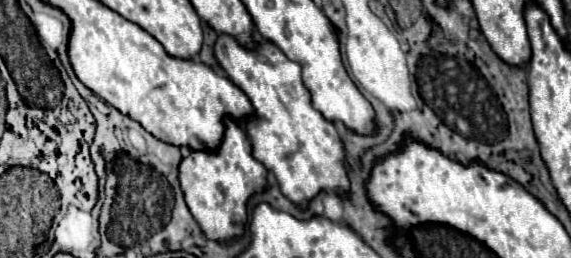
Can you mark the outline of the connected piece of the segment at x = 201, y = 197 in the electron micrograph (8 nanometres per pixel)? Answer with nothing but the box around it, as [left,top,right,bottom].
[179,120,267,242]

